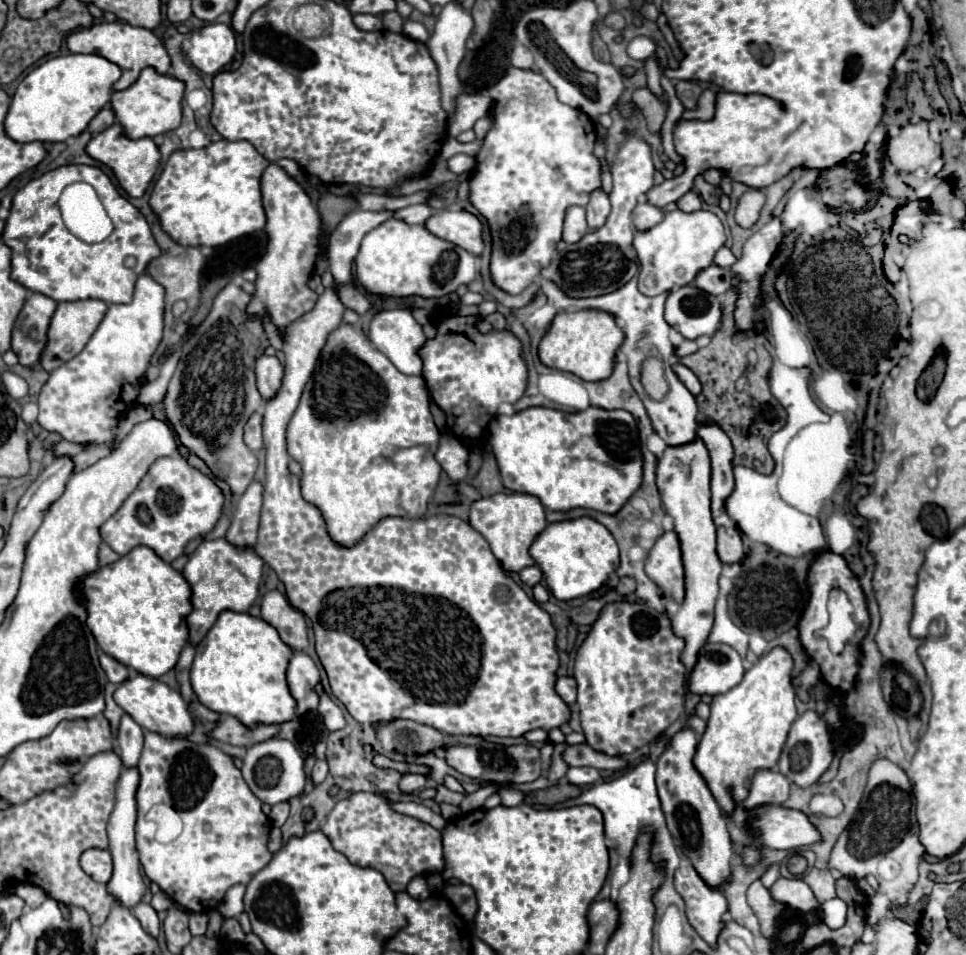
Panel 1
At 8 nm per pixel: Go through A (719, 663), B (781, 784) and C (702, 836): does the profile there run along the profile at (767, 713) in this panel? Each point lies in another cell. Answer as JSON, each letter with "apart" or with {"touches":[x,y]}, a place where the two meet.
{"A":{"touches":[730,689]},"B":{"touches":[752,778]},"C":{"touches":[704,778]}}

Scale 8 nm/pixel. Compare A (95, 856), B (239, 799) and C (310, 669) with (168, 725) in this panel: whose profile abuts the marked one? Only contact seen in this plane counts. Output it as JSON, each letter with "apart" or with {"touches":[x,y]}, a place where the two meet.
{"A":"apart","B":{"touches":[164,735]},"C":"apart"}

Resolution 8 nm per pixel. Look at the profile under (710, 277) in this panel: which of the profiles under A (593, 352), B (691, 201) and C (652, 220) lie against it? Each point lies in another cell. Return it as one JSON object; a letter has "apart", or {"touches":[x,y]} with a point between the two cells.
{"A":"apart","B":"apart","C":"apart"}

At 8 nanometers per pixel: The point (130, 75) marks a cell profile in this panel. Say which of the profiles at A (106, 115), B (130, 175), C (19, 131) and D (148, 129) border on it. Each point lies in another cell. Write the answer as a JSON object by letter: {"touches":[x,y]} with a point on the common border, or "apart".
{"A":"apart","B":"apart","C":{"touches":[106,59]},"D":{"touches":[139,75]}}

